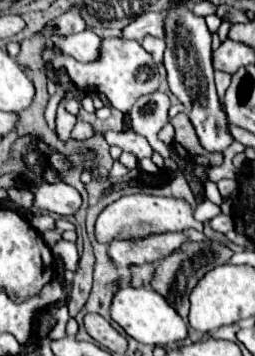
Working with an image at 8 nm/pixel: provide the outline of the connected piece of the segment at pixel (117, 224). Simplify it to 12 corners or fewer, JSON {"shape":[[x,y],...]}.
{"shape":[[132,194],[101,211],[99,243],[203,231],[183,199]]}

